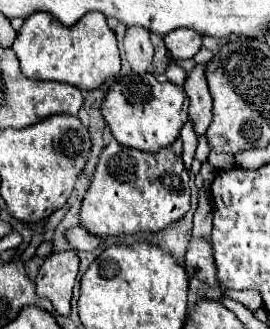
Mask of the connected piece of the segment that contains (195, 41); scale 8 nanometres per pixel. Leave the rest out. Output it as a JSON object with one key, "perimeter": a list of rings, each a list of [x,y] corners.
{"perimeter":[[[174,30],[172,34],[164,36],[166,50],[172,54],[176,60],[188,60],[192,58],[200,48],[202,48],[202,36],[196,34],[194,30]]]}

